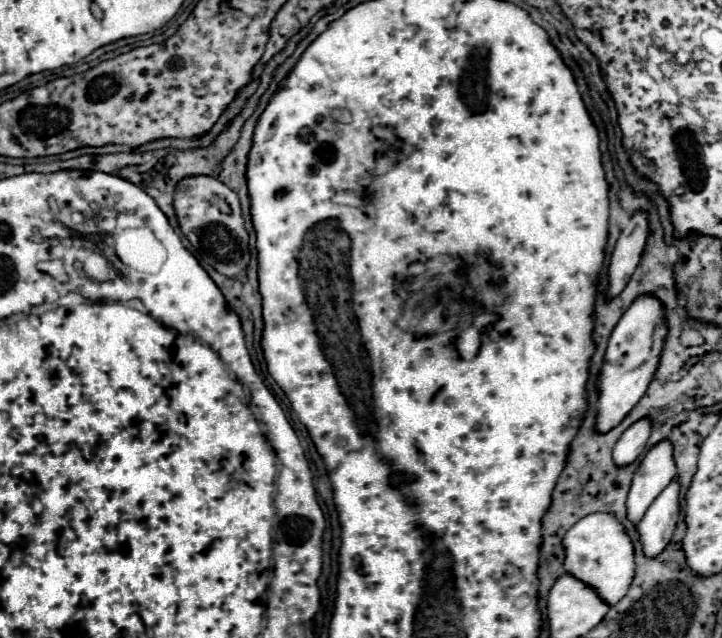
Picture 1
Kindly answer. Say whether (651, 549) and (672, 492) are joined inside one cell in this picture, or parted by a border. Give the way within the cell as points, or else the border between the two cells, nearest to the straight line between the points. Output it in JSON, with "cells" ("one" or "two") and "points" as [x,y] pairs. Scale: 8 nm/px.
{"cells":"one","points":[[665,521]]}

